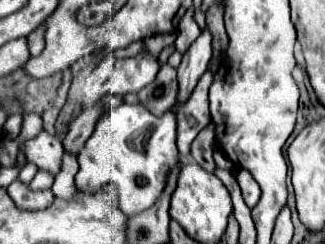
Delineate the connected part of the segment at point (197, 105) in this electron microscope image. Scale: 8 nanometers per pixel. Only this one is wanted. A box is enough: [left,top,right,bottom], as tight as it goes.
[177,72,213,158]

